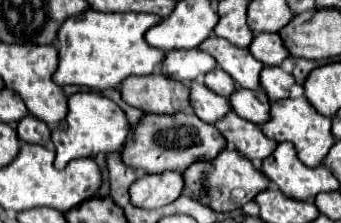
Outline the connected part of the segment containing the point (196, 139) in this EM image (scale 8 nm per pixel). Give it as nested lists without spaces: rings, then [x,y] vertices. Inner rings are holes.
[[[194,112],[178,114],[144,114],[140,126],[132,132],[130,140],[124,146],[124,162],[146,174],[156,174],[164,170],[184,170],[194,160],[214,160],[218,152],[226,148],[224,136],[216,126],[202,122]]]

